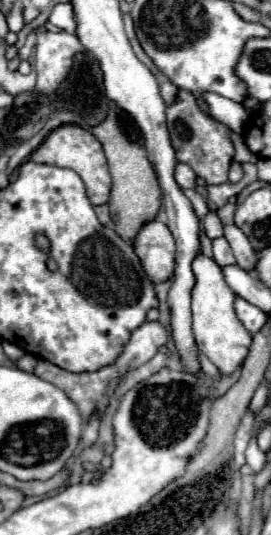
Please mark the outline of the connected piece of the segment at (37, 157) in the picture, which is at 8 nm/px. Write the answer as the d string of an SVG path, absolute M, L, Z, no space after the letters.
M60 126L54 130L44 144L30 156L32 162L36 164L50 164L50 166L60 166L60 168L70 168L74 170L86 184L88 198L94 206L106 204L110 198L110 172L108 172L108 162L102 154L100 142L84 128L80 126Z

